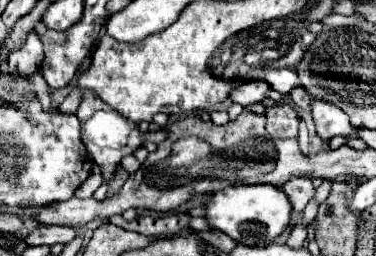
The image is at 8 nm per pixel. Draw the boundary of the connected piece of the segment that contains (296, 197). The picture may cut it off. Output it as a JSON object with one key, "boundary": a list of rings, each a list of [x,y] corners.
{"boundary":[[[303,177],[287,181],[281,189],[287,193],[287,197],[293,205],[293,211],[303,211],[305,205],[311,201],[313,193],[315,193],[315,187],[313,187],[311,179],[303,179]]]}

